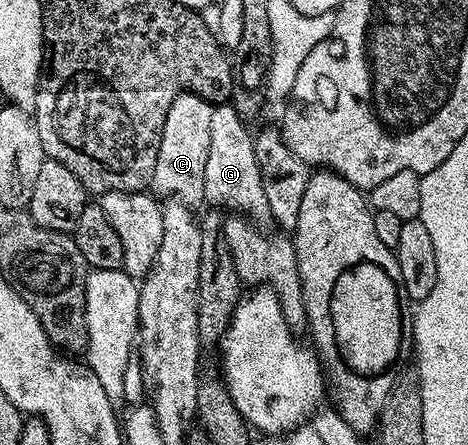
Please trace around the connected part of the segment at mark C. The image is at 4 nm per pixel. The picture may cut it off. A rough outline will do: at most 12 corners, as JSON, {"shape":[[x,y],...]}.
{"shape":[[174,97],[151,190],[203,204],[213,104]]}

